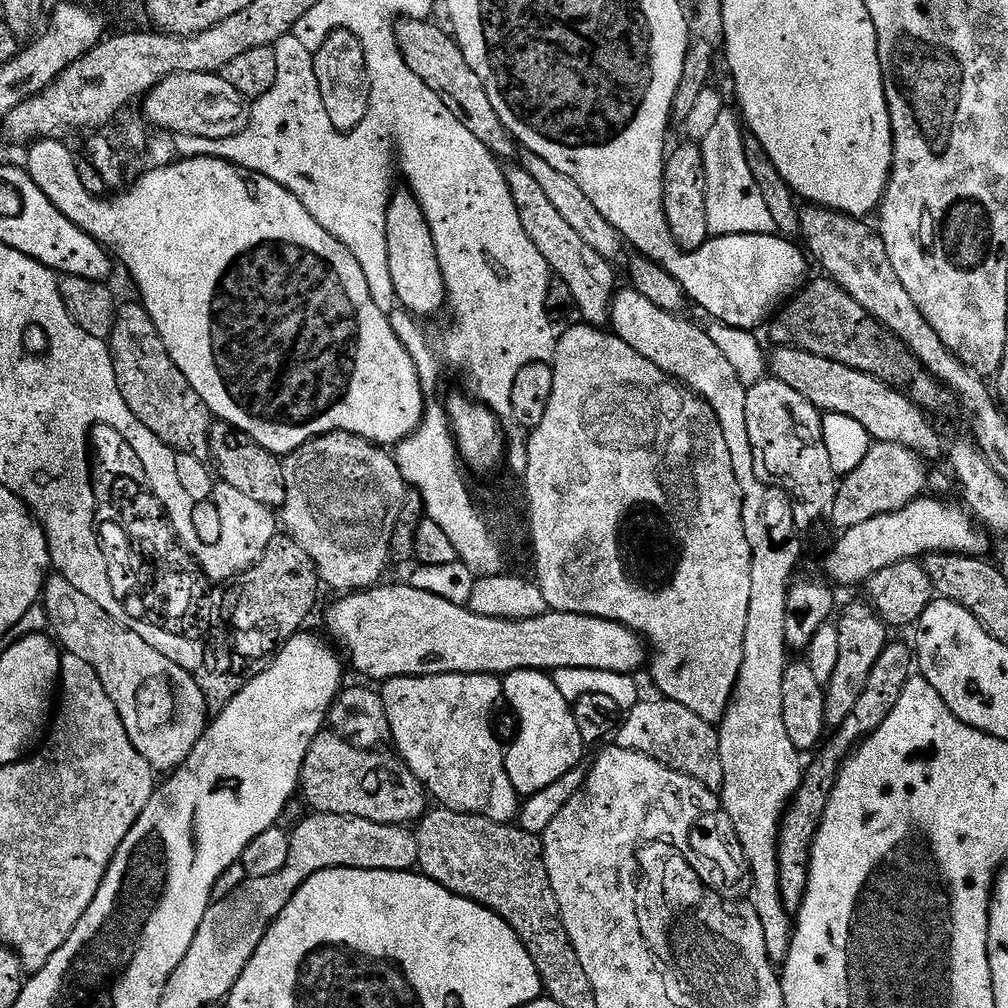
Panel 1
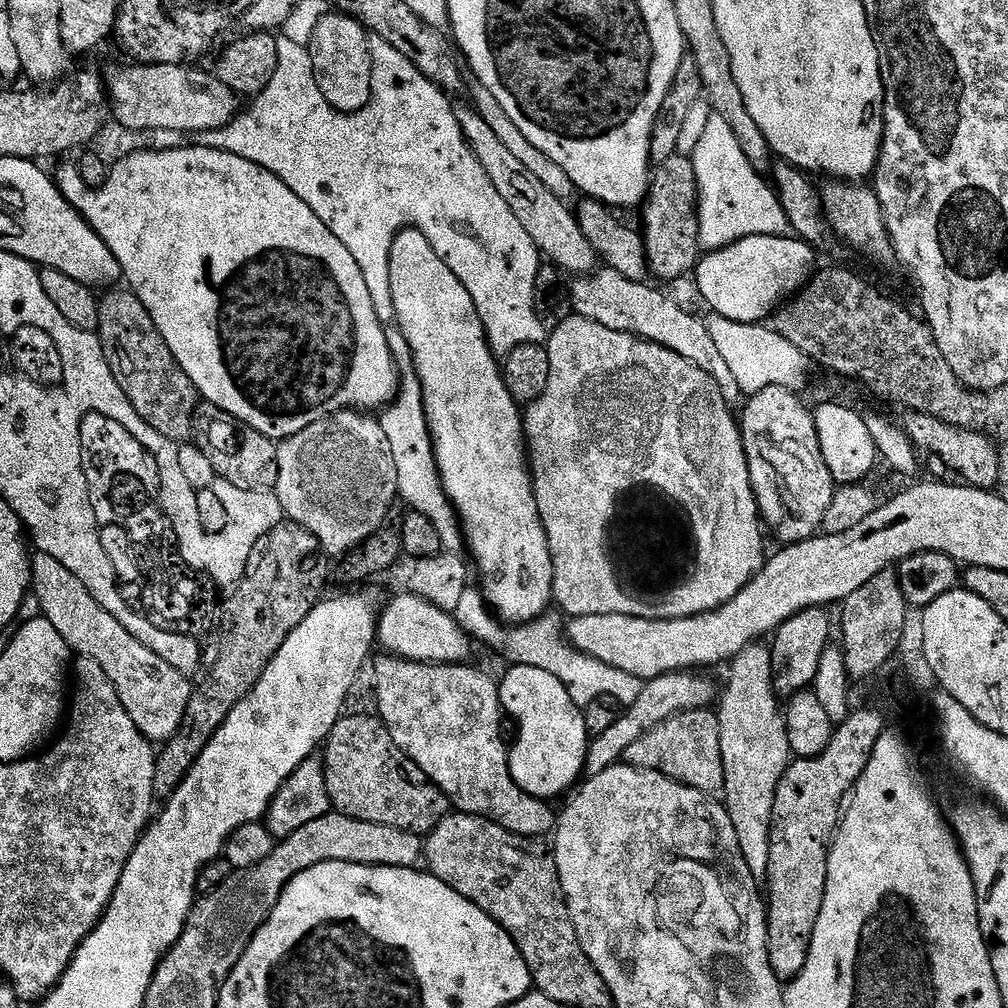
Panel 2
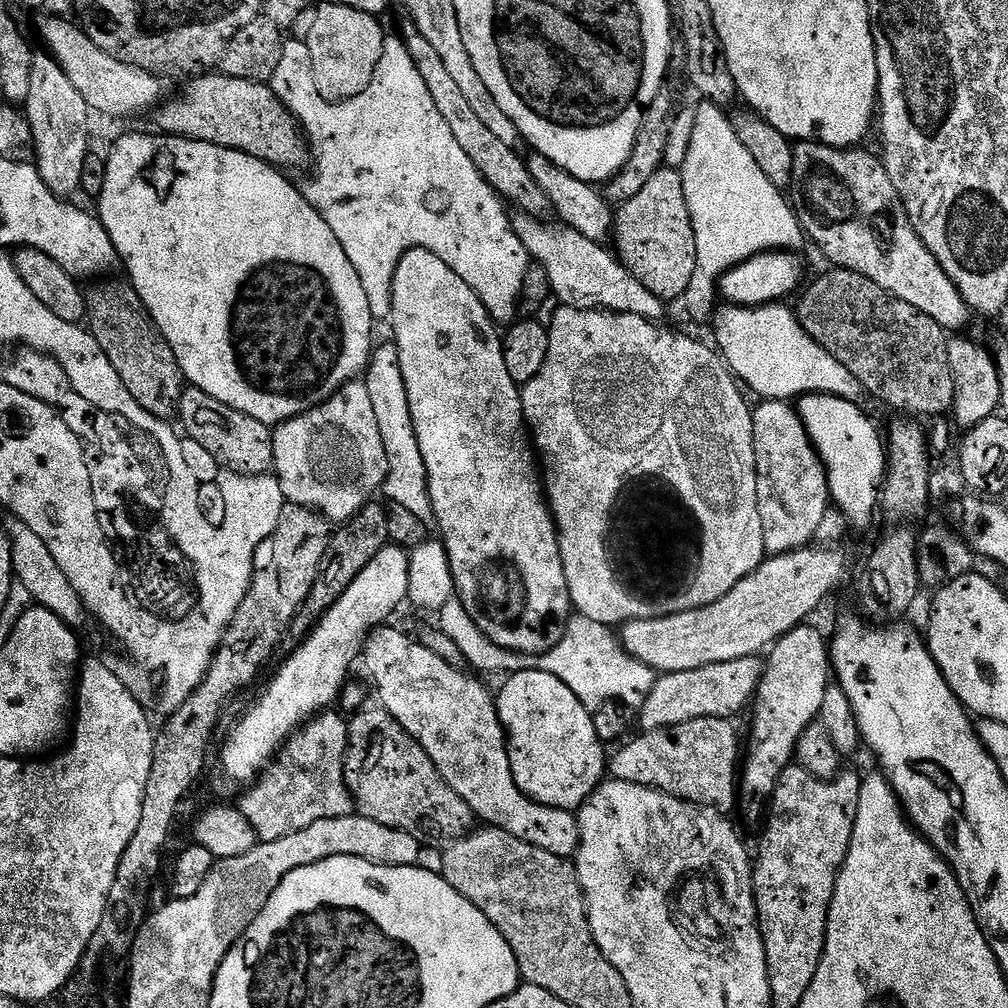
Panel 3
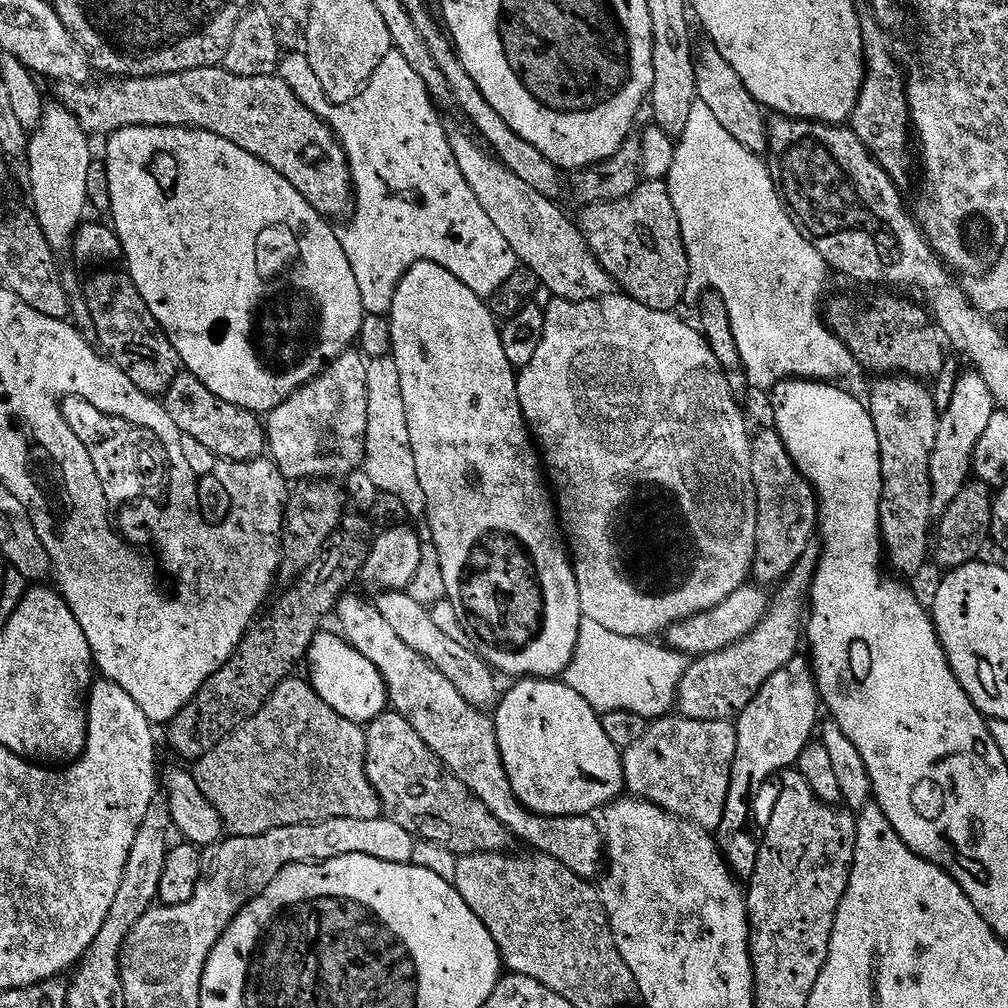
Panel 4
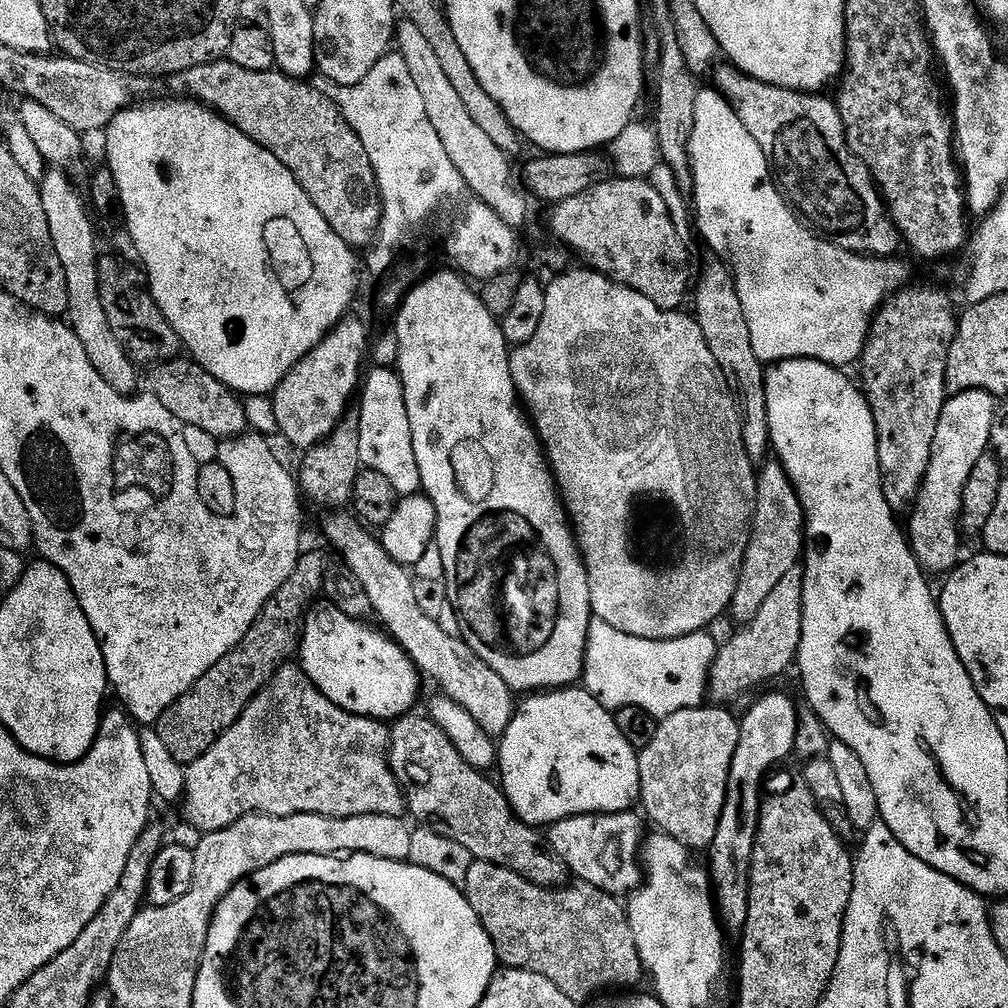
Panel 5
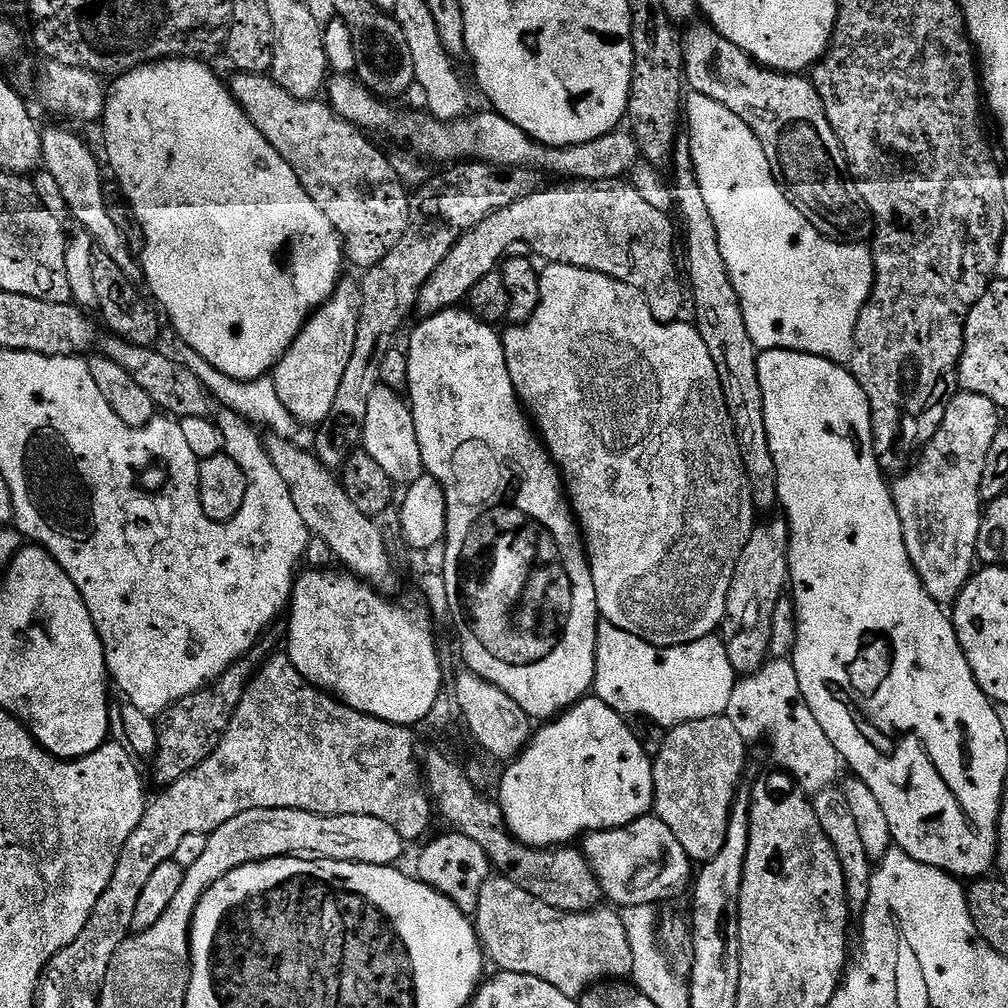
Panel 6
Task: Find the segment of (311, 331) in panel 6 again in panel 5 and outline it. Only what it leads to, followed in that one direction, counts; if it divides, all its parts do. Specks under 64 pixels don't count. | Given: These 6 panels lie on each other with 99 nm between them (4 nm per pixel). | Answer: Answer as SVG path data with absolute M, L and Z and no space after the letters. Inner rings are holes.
M349 314L343 320L338 321L326 334L322 342L318 342L318 346L314 346L314 350L306 358L302 358L290 370L290 374L286 374L286 378L282 378L282 382L271 393L274 414L277 416L277 426L279 435L284 435L294 447L299 450L307 450L320 444L328 436L331 436L339 426L340 421L344 419L349 411L350 405L353 403L354 397L357 395L358 389L362 384L362 370L364 360L366 364L366 353L370 348L370 339L368 340L368 328L359 320L355 314Z

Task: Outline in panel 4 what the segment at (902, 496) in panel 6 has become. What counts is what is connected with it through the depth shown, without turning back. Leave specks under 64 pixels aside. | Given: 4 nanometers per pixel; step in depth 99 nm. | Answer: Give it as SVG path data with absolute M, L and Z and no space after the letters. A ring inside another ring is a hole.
M968 370L961 375L954 388L954 396L950 398L949 409L940 414L940 425L938 426L938 438L934 442L934 454L930 458L930 482L932 483L932 511L943 514L948 509L950 502L962 494L962 490L970 483L973 475L972 459L978 446L978 438L982 438L990 418L998 411L994 398L990 394L990 386L982 382L979 372Z

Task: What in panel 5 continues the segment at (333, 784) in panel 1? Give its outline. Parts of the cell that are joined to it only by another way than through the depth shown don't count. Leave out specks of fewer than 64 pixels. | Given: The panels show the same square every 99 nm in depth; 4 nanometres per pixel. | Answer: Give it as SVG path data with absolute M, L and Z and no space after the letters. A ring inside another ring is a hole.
M409 714L400 717L390 728L388 745L388 764L404 793L407 811L421 825L432 828L440 835L453 839L470 852L474 860L485 860L494 866L502 866L506 870L514 870L526 882L534 882L534 886L543 888L563 888L569 883L570 873L566 862L558 858L556 851L550 846L547 835L539 827L526 824L516 817L515 810L504 796L504 790L495 779L487 780L481 769L470 766L462 754L446 738L443 730L427 715Z

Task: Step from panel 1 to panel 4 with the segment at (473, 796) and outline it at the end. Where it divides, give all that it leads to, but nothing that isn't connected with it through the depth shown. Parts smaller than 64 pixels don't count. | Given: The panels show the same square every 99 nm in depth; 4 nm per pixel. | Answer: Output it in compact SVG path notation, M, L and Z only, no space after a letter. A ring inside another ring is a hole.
M356 590L345 592L336 603L334 620L340 623L339 631L348 643L356 647L357 653L370 658L380 667L384 679L388 682L391 707L400 712L402 718L406 718L406 722L414 726L414 730L418 730L418 736L434 750L436 756L443 761L445 768L458 777L486 808L512 831L513 837L529 844L532 852L540 852L544 856L562 862L562 866L570 866L570 870L574 870L574 874L578 874L584 880L595 881L601 875L606 864L606 836L601 825L597 821L595 824L591 815L543 816L531 812L514 794L514 786L510 786L510 778L506 774L506 766L502 762L502 754L498 746L495 719L485 709L475 708L470 702L466 702L466 698L458 694L458 686L454 686L454 682L450 682L450 678L446 678L442 670L426 662L422 654L410 650L410 646L406 646L406 642L398 638L398 633L391 628L390 622L382 618L382 610L378 610L378 606L371 599L367 600L366 597L359 596Z

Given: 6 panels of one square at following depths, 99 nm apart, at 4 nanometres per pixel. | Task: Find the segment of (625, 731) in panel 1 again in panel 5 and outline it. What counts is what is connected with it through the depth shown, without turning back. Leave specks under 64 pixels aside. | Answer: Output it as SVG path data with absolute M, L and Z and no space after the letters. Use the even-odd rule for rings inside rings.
M708 707L678 710L678 714L663 717L656 725L650 746L638 752L638 804L643 815L651 823L653 820L659 831L673 836L690 850L708 850L714 842L726 803L731 762L738 747L740 720L732 717L727 707Z

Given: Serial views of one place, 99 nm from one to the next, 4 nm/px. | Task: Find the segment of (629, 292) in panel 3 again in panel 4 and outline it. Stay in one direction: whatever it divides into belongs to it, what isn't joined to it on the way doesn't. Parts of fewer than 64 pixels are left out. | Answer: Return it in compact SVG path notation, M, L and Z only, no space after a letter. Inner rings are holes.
M449 127L450 150L454 150L462 178L470 182L470 190L474 190L474 196L482 202L482 210L490 214L502 238L510 242L510 250L514 250L517 261L534 270L541 285L549 288L555 299L596 300L599 296L613 295L614 281L590 250L579 223L573 217L571 220L557 201L538 194L534 186L526 186L518 174L511 172L471 131L468 132Z

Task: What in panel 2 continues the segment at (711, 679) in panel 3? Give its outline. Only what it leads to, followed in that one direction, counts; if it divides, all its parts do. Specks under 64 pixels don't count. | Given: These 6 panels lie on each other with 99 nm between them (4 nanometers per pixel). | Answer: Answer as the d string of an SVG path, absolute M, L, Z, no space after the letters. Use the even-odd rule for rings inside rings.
M685 670L643 681L640 685L638 699L633 704L627 705L602 735L591 737L584 763L584 776L597 776L602 774L602 770L613 768L614 765L621 763L626 750L630 750L631 743L638 742L642 734L666 722L666 718L676 716L679 712L689 712L695 708L711 709L717 700L716 684L712 680L707 680L704 674L693 674Z

